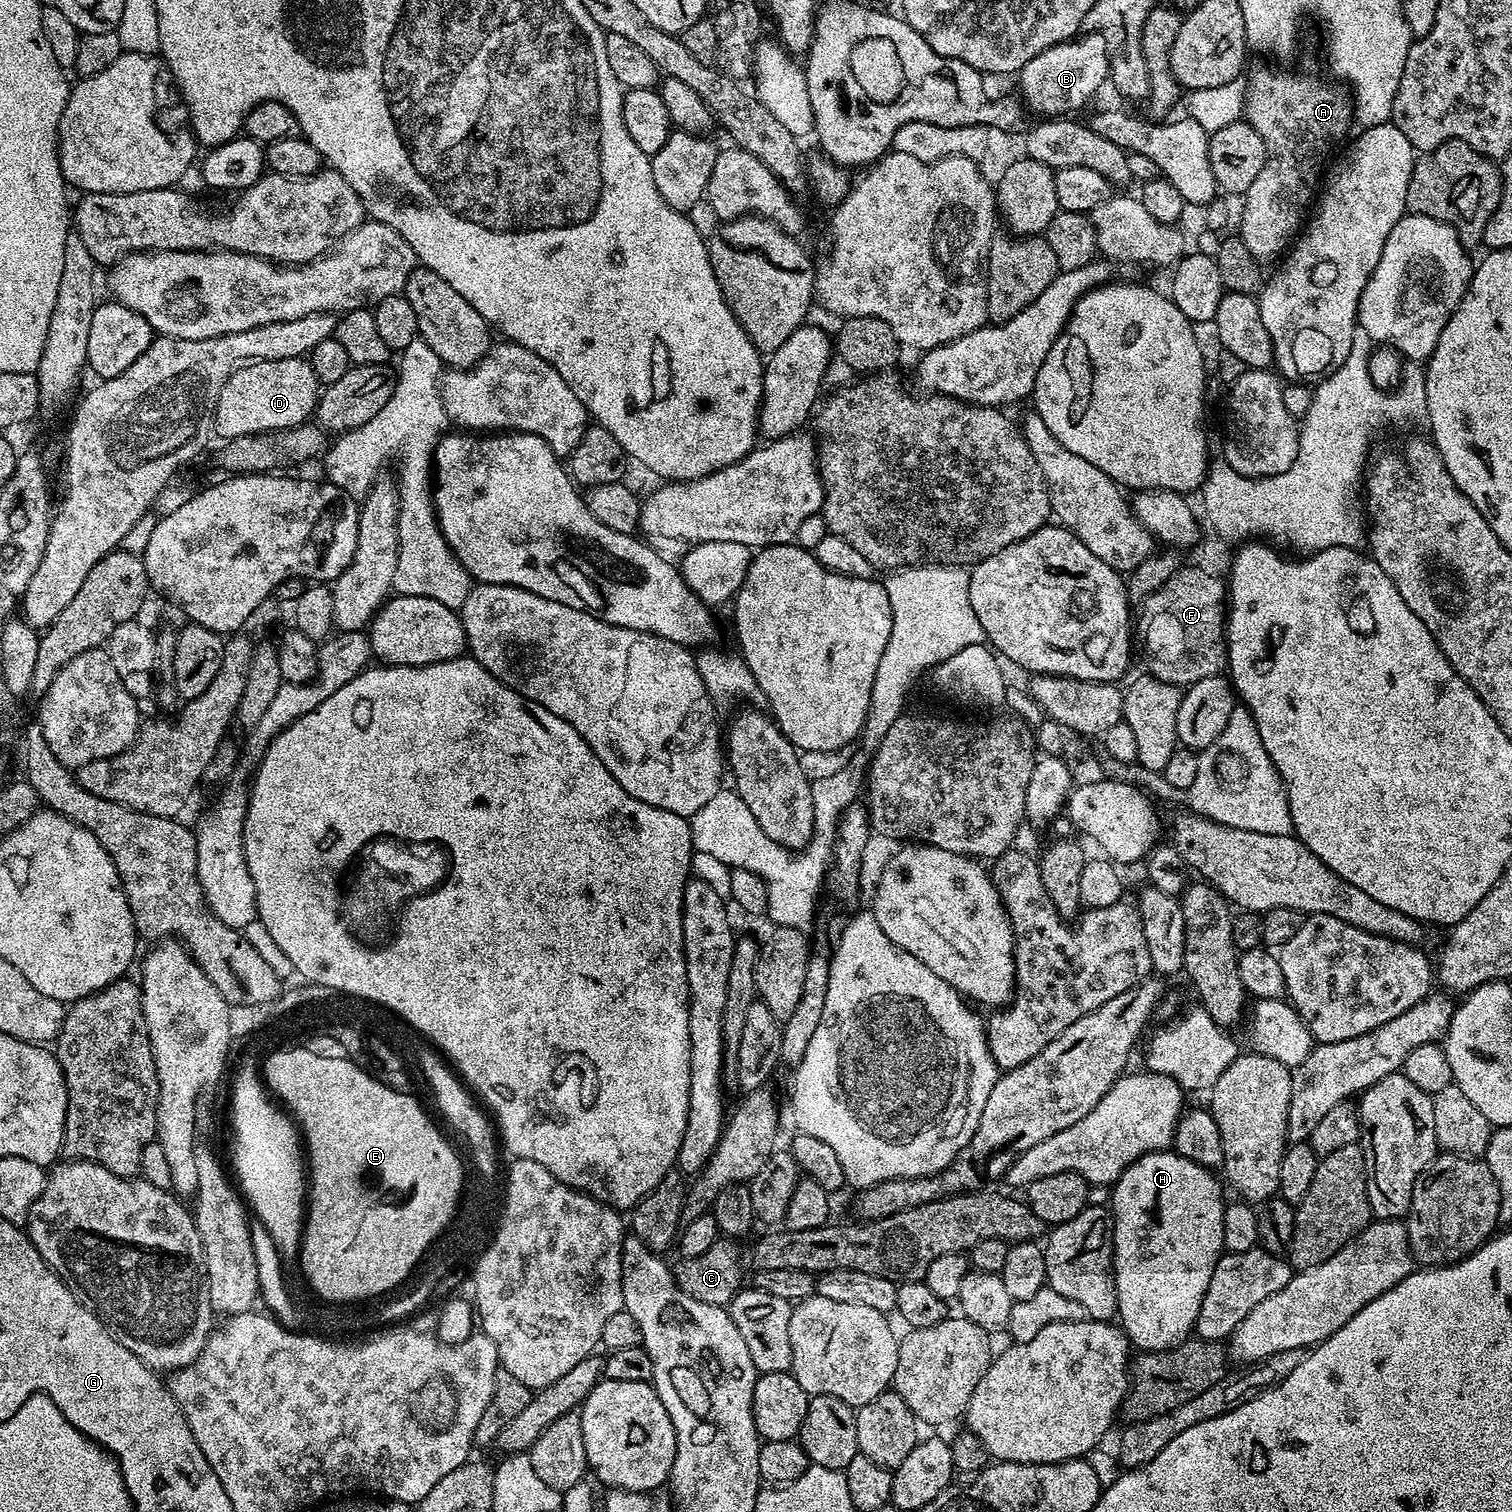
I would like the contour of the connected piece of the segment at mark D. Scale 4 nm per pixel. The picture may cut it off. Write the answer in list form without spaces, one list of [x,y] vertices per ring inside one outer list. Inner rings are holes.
[[[307,359],[254,360],[237,367],[214,405],[214,428],[224,438],[297,428],[316,411],[318,381]]]

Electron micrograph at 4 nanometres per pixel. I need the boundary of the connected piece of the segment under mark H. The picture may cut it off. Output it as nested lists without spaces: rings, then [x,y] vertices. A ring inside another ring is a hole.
[[[1175,1150],[1163,1152],[1147,1152],[1135,1160],[1118,1179],[1111,1185],[1112,1204],[1112,1270],[1116,1274],[1116,1306],[1118,1309],[1118,1324],[1124,1329],[1124,1335],[1128,1337],[1131,1347],[1140,1352],[1169,1352],[1183,1344],[1193,1335],[1198,1310],[1202,1306],[1202,1298],[1206,1294],[1206,1286],[1210,1286],[1210,1278],[1214,1274],[1214,1266],[1220,1261],[1224,1252],[1222,1242],[1222,1220],[1224,1218],[1224,1205],[1226,1197],[1220,1189],[1220,1184],[1215,1180],[1213,1173],[1207,1168],[1190,1162],[1190,1158],[1179,1156]]]

